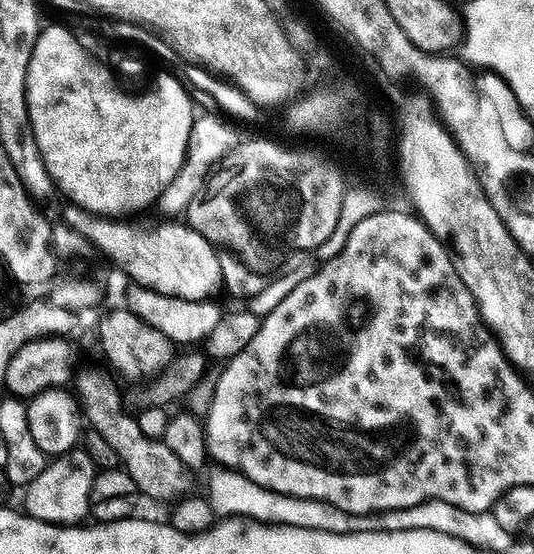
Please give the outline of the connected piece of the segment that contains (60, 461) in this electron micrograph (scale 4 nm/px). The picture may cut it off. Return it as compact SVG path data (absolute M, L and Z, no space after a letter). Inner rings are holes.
M74 449L65 455L50 458L45 464L43 473L39 473L39 477L35 477L35 481L31 481L28 487L24 488L25 514L48 523L84 524L90 518L91 485L95 481L98 470L93 463L93 458L84 449Z

